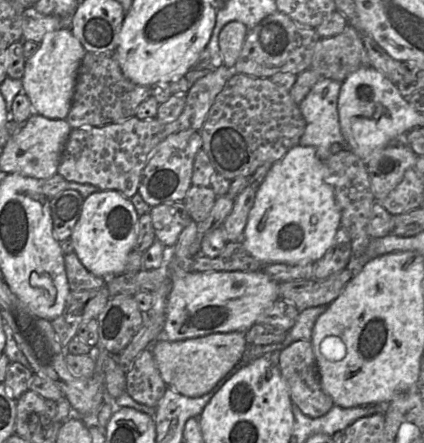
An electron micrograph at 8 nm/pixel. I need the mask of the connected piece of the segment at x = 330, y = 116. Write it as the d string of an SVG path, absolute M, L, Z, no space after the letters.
M321 79L299 104L306 122L299 145L314 147L321 161L325 161L331 155L330 147L335 143L348 149L338 116L337 103L341 84L336 80Z

